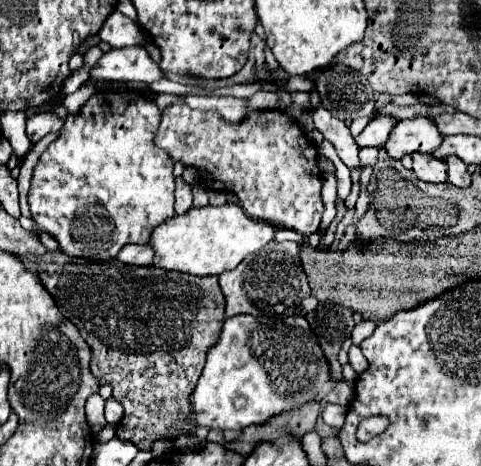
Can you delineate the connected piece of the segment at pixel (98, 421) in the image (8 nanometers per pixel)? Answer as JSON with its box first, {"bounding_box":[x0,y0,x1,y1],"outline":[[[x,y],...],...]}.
{"bounding_box":[86,393,106,441],"outline":[[[98,393],[92,395],[86,401],[86,417],[88,417],[88,423],[90,423],[90,433],[92,433],[94,441],[98,441],[98,433],[106,425],[106,419],[104,419],[104,399]]]}

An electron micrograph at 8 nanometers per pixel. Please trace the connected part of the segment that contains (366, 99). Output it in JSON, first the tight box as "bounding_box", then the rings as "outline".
{"bounding_box":[316,63,376,123],"outline":[[[342,63],[326,67],[316,79],[316,89],[324,109],[344,123],[374,115],[376,111],[372,99],[374,93],[368,81],[362,73],[356,73]]]}

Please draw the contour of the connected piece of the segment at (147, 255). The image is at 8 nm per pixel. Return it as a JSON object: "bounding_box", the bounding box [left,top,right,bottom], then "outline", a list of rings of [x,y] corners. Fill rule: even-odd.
{"bounding_box":[118,245,152,267],"outline":[[[126,245],[120,253],[118,259],[128,265],[140,265],[140,267],[150,267],[152,265],[152,247],[150,245]]]}

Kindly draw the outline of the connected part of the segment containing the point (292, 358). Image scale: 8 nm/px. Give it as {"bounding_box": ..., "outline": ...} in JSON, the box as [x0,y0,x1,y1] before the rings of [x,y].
{"bounding_box":[192,315,354,431],"outline":[[[236,315],[226,319],[220,341],[208,351],[206,365],[198,379],[198,385],[192,393],[194,421],[196,425],[206,425],[208,429],[236,429],[242,431],[248,425],[262,425],[270,417],[284,411],[298,409],[308,401],[326,401],[336,405],[350,405],[354,397],[354,383],[332,381],[330,365],[320,349],[316,335],[308,327],[308,321],[302,315],[294,315],[286,321],[268,321],[254,315]]]}

